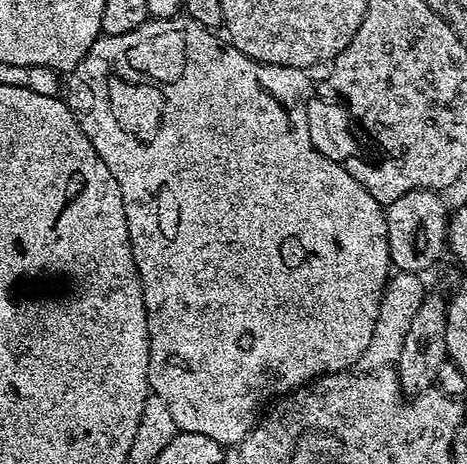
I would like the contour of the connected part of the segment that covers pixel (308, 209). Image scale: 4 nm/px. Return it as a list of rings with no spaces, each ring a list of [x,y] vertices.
[[[186,16],[178,18],[148,17],[147,22],[133,28],[133,32],[125,32],[121,36],[103,34],[95,41],[93,48],[89,48],[89,52],[85,52],[81,64],[77,64],[77,68],[73,68],[66,75],[67,94],[65,93],[65,101],[73,112],[77,124],[81,124],[81,132],[85,132],[85,136],[89,136],[89,144],[93,144],[93,148],[97,148],[97,156],[101,156],[101,160],[105,160],[105,168],[109,168],[109,172],[113,172],[113,180],[117,180],[117,188],[121,188],[121,200],[125,204],[125,224],[129,228],[131,251],[133,252],[133,260],[137,264],[137,272],[141,280],[145,308],[147,309],[147,323],[149,324],[149,380],[147,385],[150,393],[161,396],[161,400],[165,400],[165,404],[169,404],[169,412],[180,431],[197,432],[201,436],[209,436],[209,440],[217,440],[217,444],[221,444],[225,448],[235,448],[245,440],[245,436],[249,436],[249,432],[255,427],[256,422],[264,413],[265,407],[272,400],[290,395],[292,390],[298,390],[306,382],[311,382],[323,374],[341,374],[350,371],[358,363],[361,352],[365,352],[370,338],[373,337],[373,324],[377,324],[379,301],[383,295],[383,289],[387,287],[387,279],[392,273],[393,267],[389,256],[387,216],[384,203],[373,200],[373,196],[369,196],[366,188],[357,184],[357,180],[353,180],[353,176],[349,176],[349,172],[345,172],[345,168],[341,168],[341,164],[337,164],[321,152],[317,152],[309,140],[307,99],[313,94],[310,78],[312,75],[306,70],[298,70],[288,66],[270,66],[264,62],[253,60],[249,56],[245,56],[245,52],[228,44],[222,37],[219,39],[217,35],[215,30],[205,28],[201,24],[197,24],[197,20]]]

